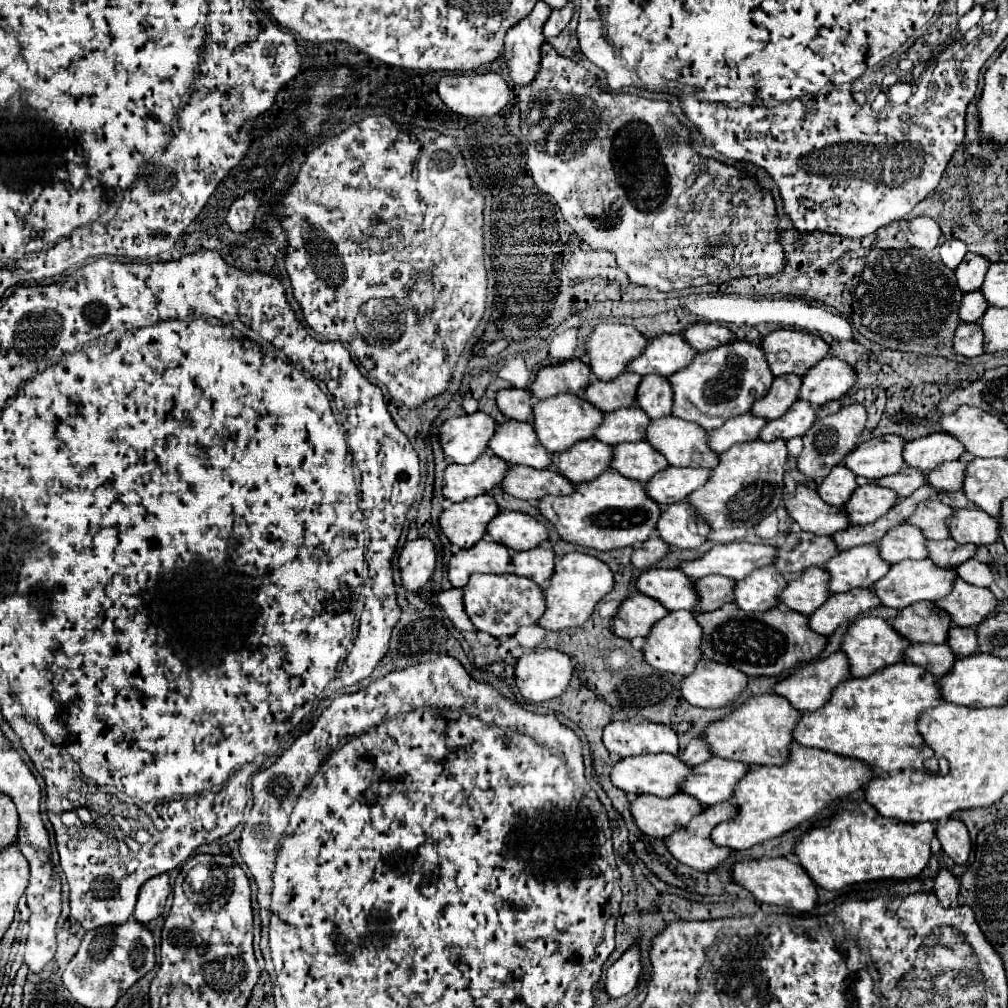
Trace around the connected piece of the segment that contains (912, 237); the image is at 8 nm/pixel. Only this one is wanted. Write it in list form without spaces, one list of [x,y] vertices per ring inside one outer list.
[[[919,215],[919,217],[915,217],[911,221],[907,241],[913,247],[931,251],[931,249],[935,249],[939,245],[939,237],[941,237],[941,229],[939,229],[939,223],[933,217]]]

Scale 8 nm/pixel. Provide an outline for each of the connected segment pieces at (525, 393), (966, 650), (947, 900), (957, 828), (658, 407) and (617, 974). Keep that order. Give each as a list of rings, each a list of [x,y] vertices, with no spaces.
[[[505,389],[497,393],[497,407],[511,419],[533,421],[533,403],[529,389]]]
[[[963,627],[951,629],[949,647],[955,651],[955,655],[961,655],[961,657],[977,653],[979,651],[979,643],[977,643],[975,629],[963,629]]]
[[[941,869],[939,875],[935,877],[933,891],[935,891],[941,907],[953,907],[953,905],[957,905],[959,883],[957,883],[957,879],[947,869]]]
[[[947,819],[937,829],[937,839],[943,847],[943,851],[957,863],[965,865],[971,853],[971,839],[967,833],[967,827],[957,819]]]
[[[645,375],[639,383],[637,405],[651,417],[661,419],[673,411],[673,389],[667,377]]]
[[[635,941],[609,969],[607,969],[607,979],[605,979],[605,989],[609,997],[621,997],[627,995],[639,979],[639,973],[643,969],[641,963],[641,949],[639,941]]]

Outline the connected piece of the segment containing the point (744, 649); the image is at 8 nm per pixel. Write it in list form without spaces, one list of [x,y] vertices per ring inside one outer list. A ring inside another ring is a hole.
[[[727,603],[727,607],[721,607],[719,611],[697,613],[695,617],[703,627],[703,655],[711,661],[733,665],[749,677],[781,675],[791,667],[817,659],[827,645],[827,637],[811,631],[809,617],[791,609],[751,615],[735,607],[735,603]],[[721,647],[725,651],[721,651]]]

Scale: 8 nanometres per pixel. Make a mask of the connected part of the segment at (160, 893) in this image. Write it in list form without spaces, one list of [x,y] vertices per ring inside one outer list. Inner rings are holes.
[[[161,873],[145,881],[139,891],[139,899],[137,899],[133,917],[141,919],[141,923],[149,923],[151,919],[157,919],[163,913],[169,893],[171,893],[171,885],[169,885],[167,873]]]

